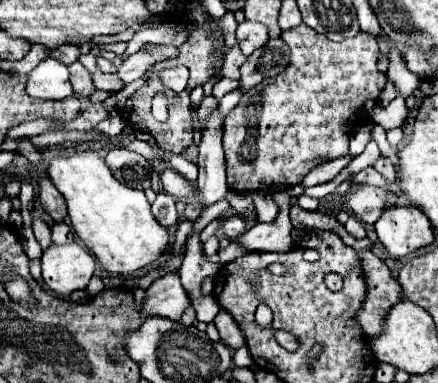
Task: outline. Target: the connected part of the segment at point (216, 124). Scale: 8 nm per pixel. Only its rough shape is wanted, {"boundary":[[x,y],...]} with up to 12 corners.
{"boundary":[[217,112],[205,122],[197,156],[201,210],[229,194]]}

